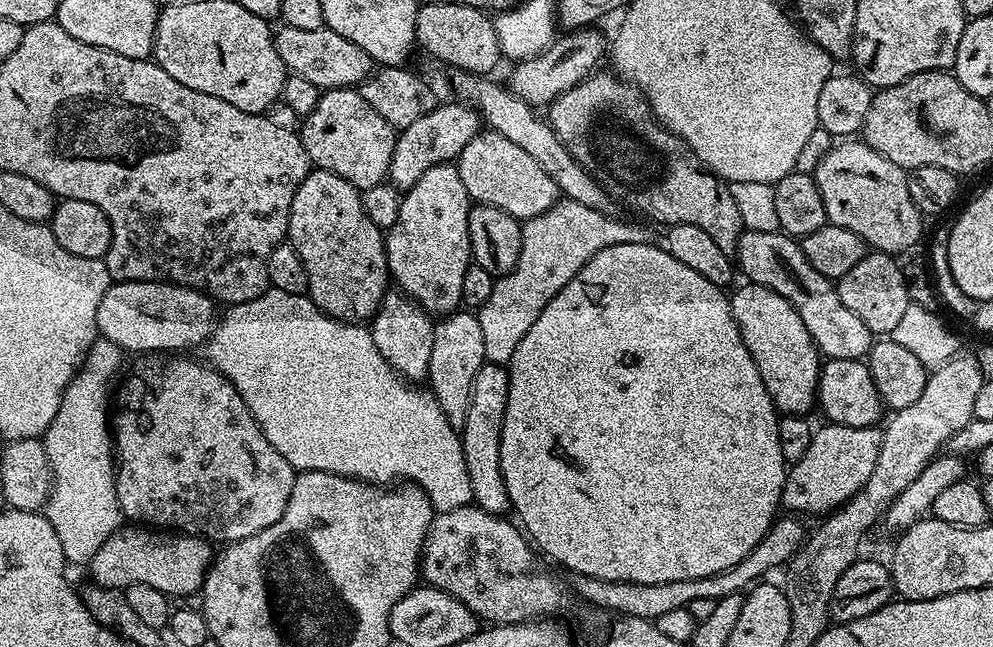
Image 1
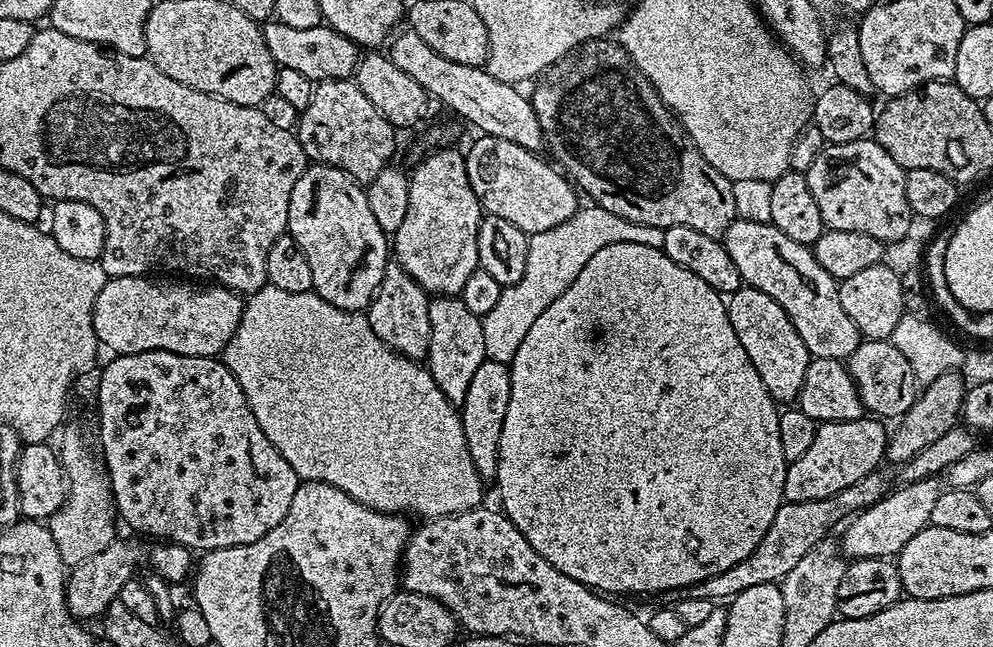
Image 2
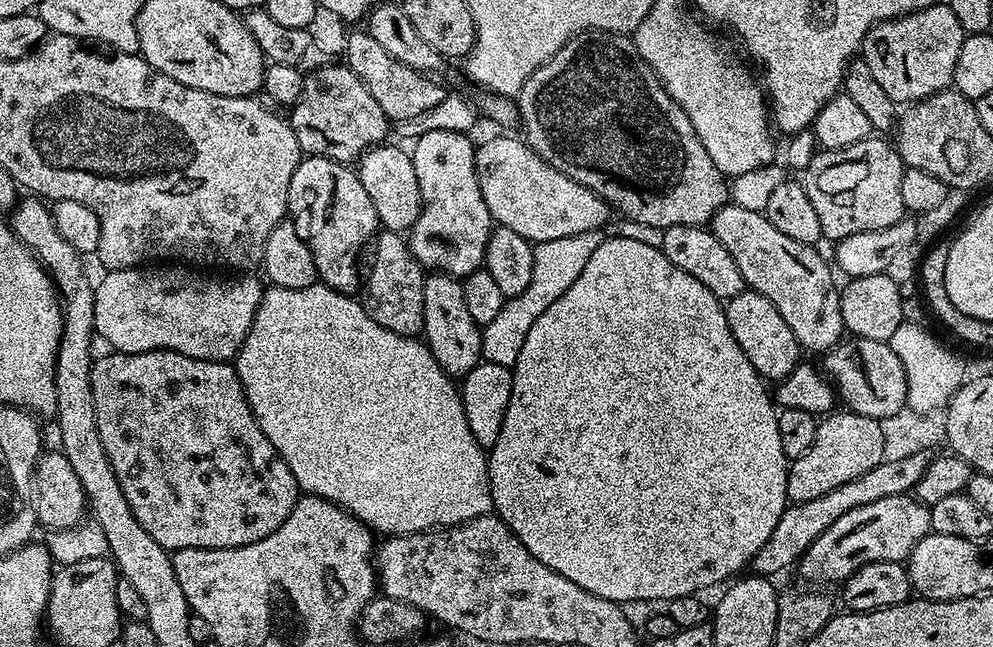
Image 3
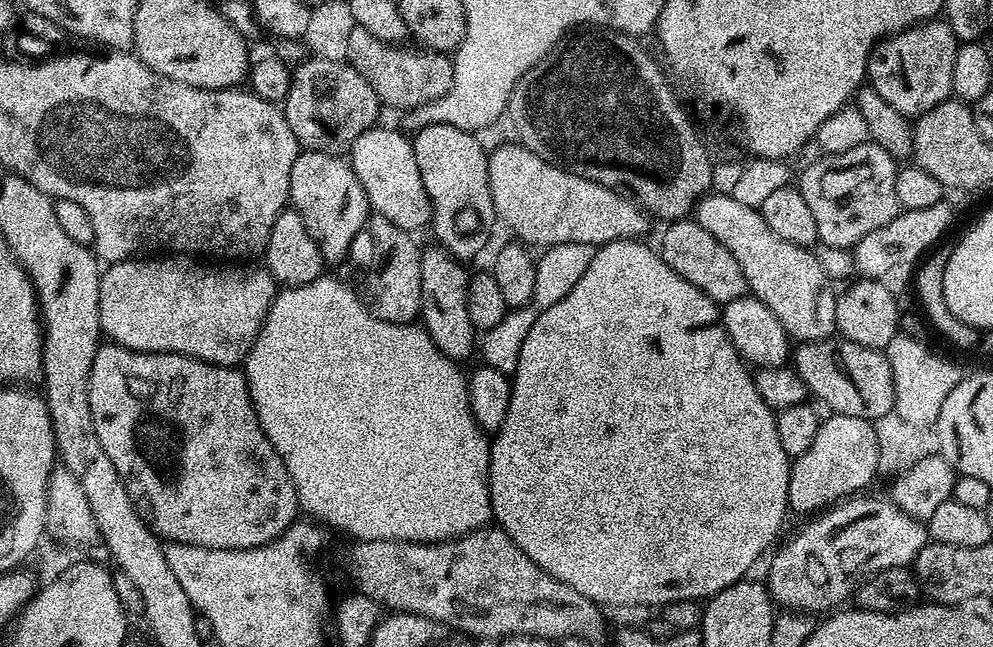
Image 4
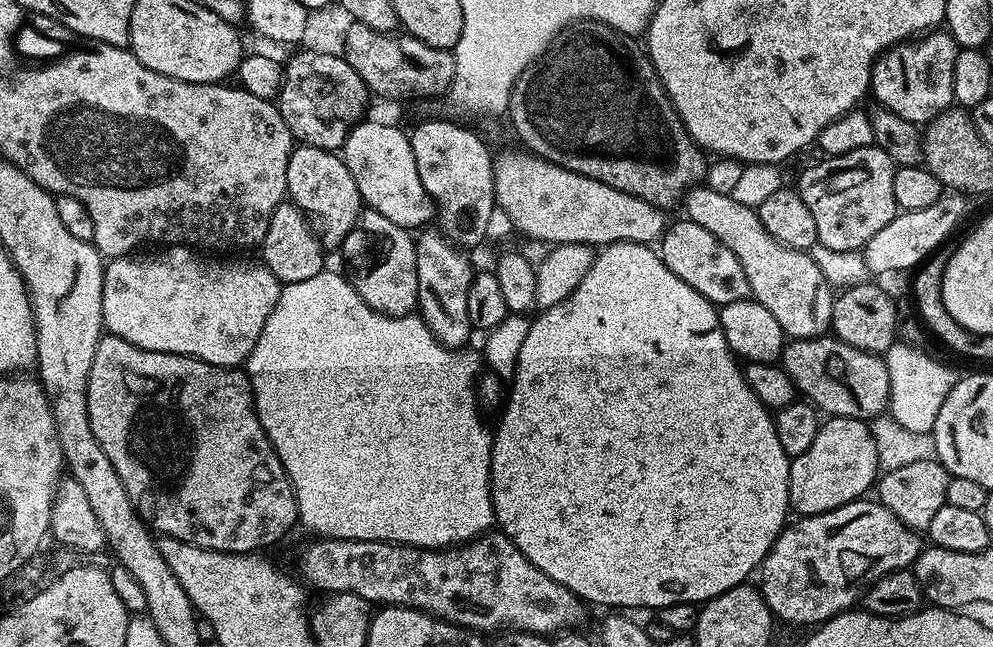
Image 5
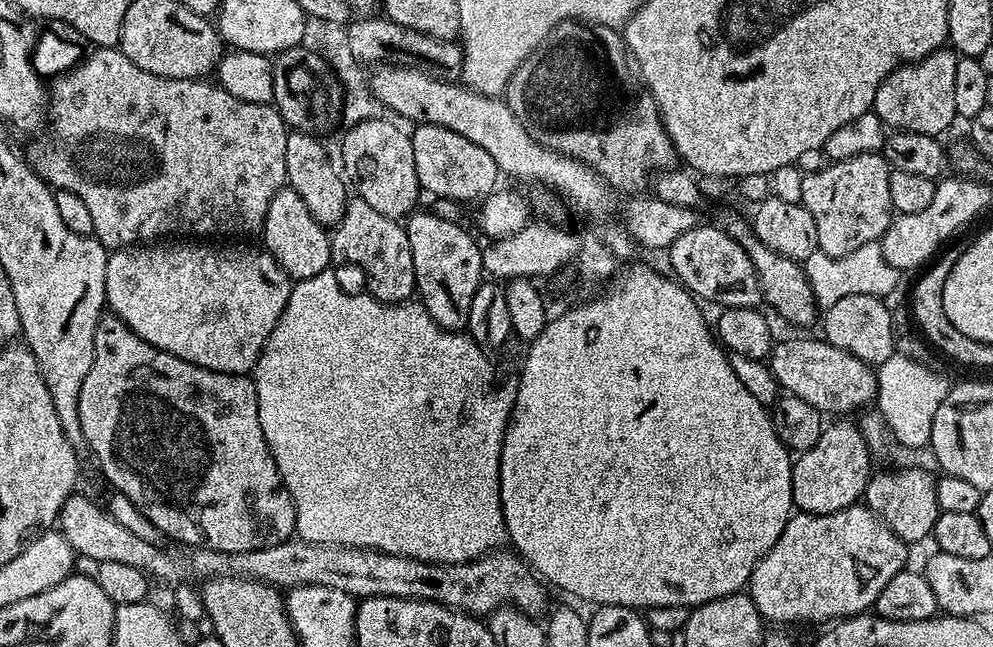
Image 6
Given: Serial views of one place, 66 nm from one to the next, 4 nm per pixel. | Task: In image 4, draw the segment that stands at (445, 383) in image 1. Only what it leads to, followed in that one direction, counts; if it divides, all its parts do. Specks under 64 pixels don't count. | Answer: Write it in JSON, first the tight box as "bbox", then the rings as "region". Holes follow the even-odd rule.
{"bbox":[420,247,478,362],"region":[[[425,247],[420,253],[422,262],[422,302],[420,303],[422,327],[442,354],[446,354],[451,360],[464,362],[464,359],[474,352],[474,345],[478,340],[478,333],[472,327],[470,314],[466,310],[466,290],[470,272],[469,269],[464,269],[467,267],[456,257],[450,255],[445,248],[431,247]]]}

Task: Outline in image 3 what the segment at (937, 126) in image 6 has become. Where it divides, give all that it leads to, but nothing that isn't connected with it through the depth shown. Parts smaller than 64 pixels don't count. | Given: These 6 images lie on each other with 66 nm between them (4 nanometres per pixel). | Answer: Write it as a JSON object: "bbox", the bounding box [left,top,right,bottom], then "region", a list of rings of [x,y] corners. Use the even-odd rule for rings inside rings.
{"bbox":[862,2,965,106],"region":[[[934,2],[920,12],[909,12],[906,16],[897,16],[894,20],[875,24],[864,35],[862,58],[866,66],[870,66],[874,79],[882,85],[882,90],[886,90],[886,94],[890,94],[890,98],[897,105],[908,106],[915,101],[924,100],[927,96],[933,96],[935,92],[943,92],[953,87],[954,66],[958,62],[958,50],[962,50],[965,35],[958,18],[954,18],[954,10],[950,10],[947,3]]]}

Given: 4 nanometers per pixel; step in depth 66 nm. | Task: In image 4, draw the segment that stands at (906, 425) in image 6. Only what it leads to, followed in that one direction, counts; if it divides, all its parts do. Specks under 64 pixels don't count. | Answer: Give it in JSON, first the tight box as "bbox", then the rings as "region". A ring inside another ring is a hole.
{"bbox":[886,334,962,428],"region":[[[897,334],[888,343],[886,355],[890,362],[890,370],[894,374],[894,394],[896,406],[894,411],[905,419],[910,426],[931,428],[936,423],[938,414],[942,410],[942,402],[950,395],[950,390],[958,386],[962,378],[962,371],[952,360],[939,356],[927,348],[924,340]]]}

